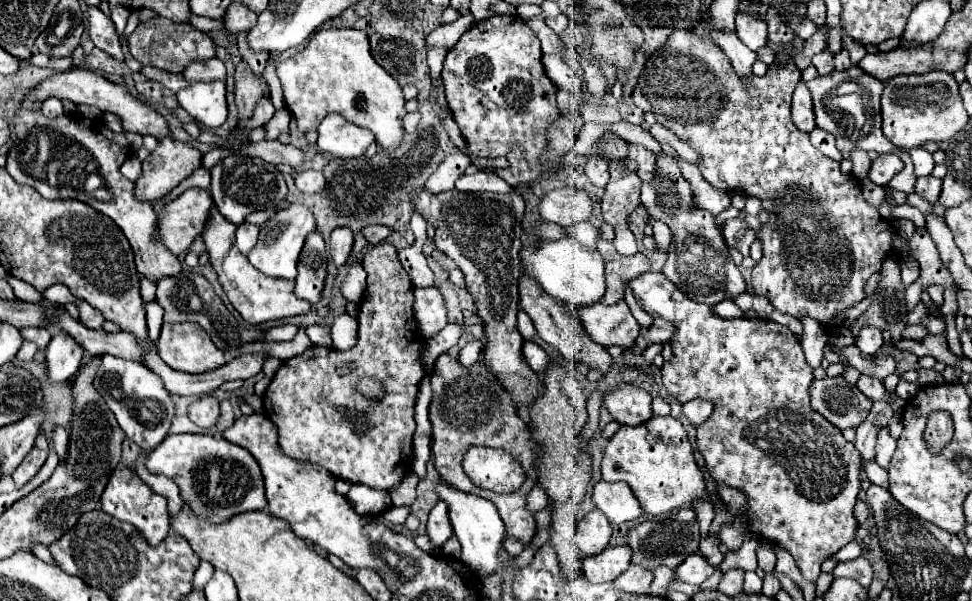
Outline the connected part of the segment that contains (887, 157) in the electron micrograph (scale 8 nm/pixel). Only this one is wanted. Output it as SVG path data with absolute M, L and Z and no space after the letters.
M880 154L870 164L870 180L878 186L886 186L902 168L904 162L896 154Z

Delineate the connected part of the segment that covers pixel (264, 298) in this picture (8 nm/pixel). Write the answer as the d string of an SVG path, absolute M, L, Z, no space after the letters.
M212 206L208 224L200 236L210 254L210 264L216 270L218 280L220 280L228 300L240 312L240 316L248 324L260 324L260 322L268 322L268 320L280 320L280 318L310 312L312 304L294 296L294 280L270 278L270 276L262 274L260 270L254 270L254 266L242 254L238 254L238 248L234 246L234 232L236 232L236 226L232 222L226 222L226 218L222 218L218 208Z

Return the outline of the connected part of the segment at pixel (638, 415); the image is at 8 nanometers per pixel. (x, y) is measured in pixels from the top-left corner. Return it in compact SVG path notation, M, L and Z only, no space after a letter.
M620 384L604 398L604 408L614 420L626 426L638 426L652 416L652 398L642 388L632 384Z

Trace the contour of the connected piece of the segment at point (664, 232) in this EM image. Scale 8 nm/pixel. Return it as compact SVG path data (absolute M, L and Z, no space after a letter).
M652 218L652 222L650 222L650 225L653 228L653 237L655 239L655 242L658 244L658 247L664 250L668 249L672 241L672 234L668 226L665 223L654 218Z

